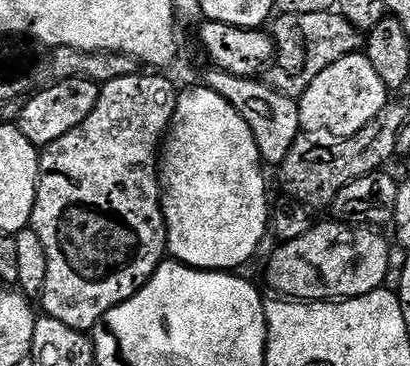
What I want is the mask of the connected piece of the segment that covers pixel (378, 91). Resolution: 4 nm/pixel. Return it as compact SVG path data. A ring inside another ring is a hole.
M364 53L343 56L343 60L335 60L335 64L323 68L323 72L319 72L315 80L311 80L311 88L307 88L305 95L299 99L301 128L306 134L330 134L336 138L350 138L355 136L355 132L371 124L371 120L375 120L382 108L390 105L390 102L391 91L385 87L383 80L379 80L379 72L371 68L371 60Z

